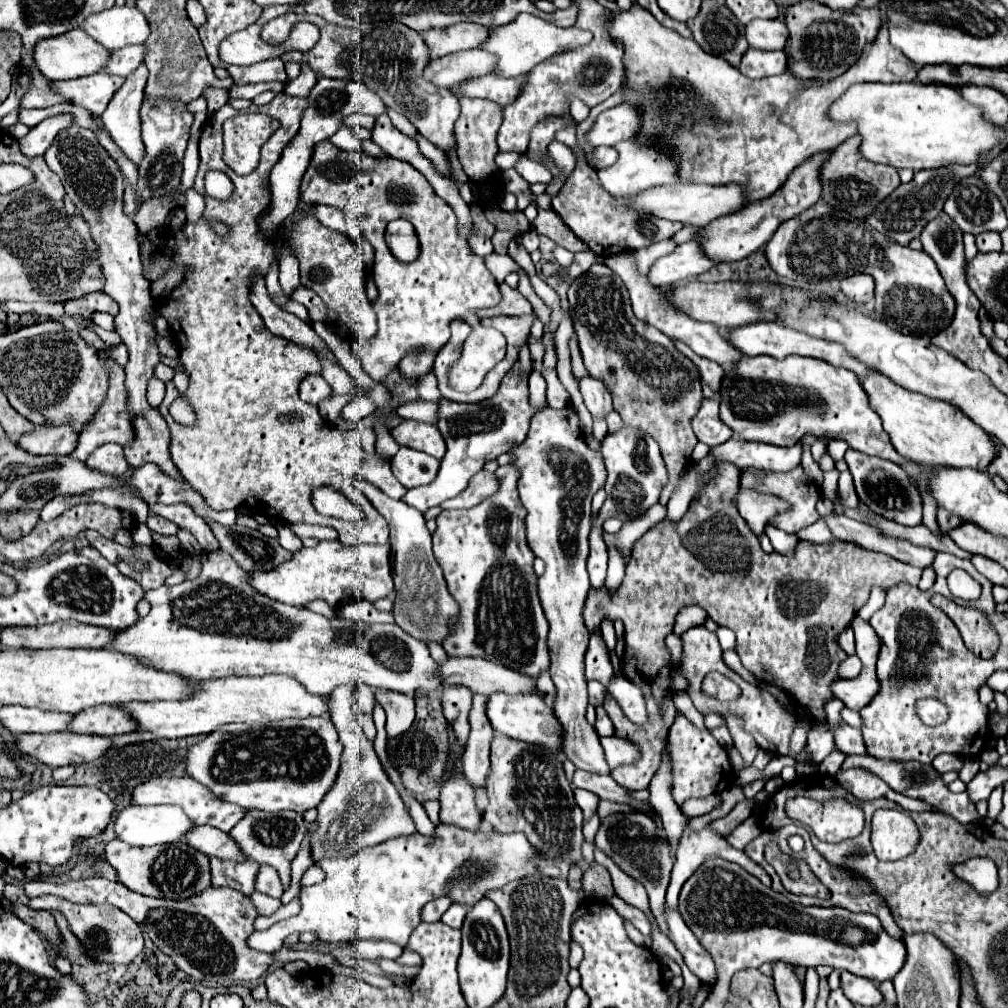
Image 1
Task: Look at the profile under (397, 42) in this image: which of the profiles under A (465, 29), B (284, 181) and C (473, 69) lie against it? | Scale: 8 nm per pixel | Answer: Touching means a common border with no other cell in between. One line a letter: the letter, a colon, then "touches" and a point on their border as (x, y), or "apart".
A: touches (426, 44)
B: touches (359, 81)
C: touches (431, 80)

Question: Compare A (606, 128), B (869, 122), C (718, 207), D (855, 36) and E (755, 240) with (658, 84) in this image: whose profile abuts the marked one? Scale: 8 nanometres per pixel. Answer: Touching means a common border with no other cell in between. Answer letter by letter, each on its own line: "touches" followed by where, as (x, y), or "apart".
A: touches (639, 111)
B: touches (855, 84)
C: touches (719, 184)
D: touches (843, 72)
E: touches (788, 176)

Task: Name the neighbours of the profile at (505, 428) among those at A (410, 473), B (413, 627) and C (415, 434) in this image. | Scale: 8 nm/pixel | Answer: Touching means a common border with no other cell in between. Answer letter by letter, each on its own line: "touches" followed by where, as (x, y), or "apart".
A: touches (427, 484)
B: touches (412, 506)
C: touches (443, 439)

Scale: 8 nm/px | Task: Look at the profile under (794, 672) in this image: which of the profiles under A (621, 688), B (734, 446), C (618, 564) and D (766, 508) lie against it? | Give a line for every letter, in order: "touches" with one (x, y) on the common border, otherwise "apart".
A: touches (641, 695)
B: touches (732, 464)
C: touches (619, 586)
D: touches (740, 514)

